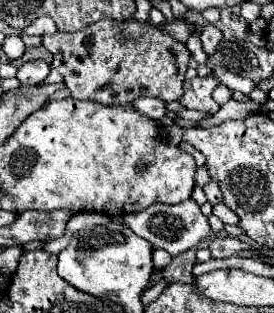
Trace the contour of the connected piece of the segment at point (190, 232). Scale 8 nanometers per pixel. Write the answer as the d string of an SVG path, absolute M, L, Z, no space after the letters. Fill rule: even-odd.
M186 199L178 205L162 205L156 203L140 213L128 213L122 217L124 223L140 237L150 241L154 247L168 251L170 255L178 255L182 251L188 251L190 247L196 247L202 239L210 237L212 229L208 225L208 219L202 215L198 203L194 199Z

